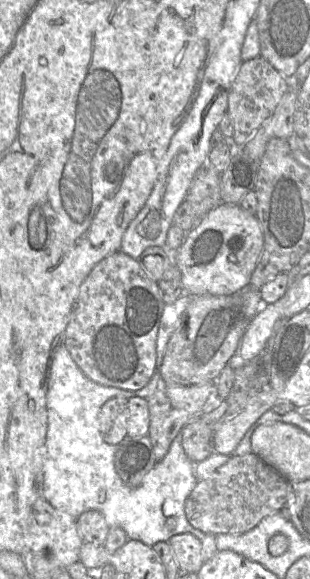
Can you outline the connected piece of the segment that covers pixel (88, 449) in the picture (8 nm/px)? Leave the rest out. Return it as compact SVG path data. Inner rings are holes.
M65 345L56 350L46 395L48 429L42 497L55 509L74 519L88 510L97 510L109 527L120 527L128 539L150 547L186 533L193 534L203 543L206 533L188 522L184 510L186 499L198 481L194 474L195 464L186 456L181 436L178 434L165 457L155 464L136 488L125 485L115 469L115 454L122 444L110 445L102 438L98 415L103 404L114 397L140 398L140 393L146 388L147 385L137 391L128 391L97 384L83 374ZM166 517L175 518L174 529L166 527Z

